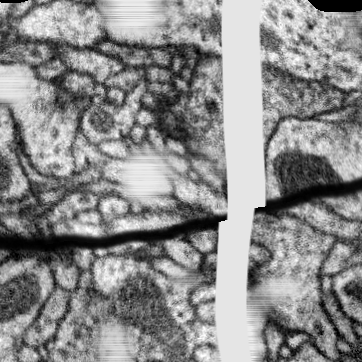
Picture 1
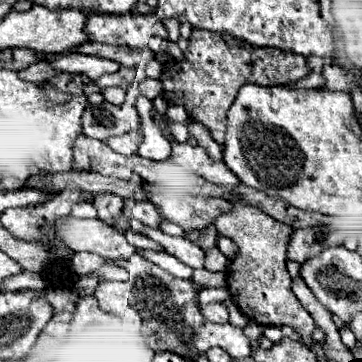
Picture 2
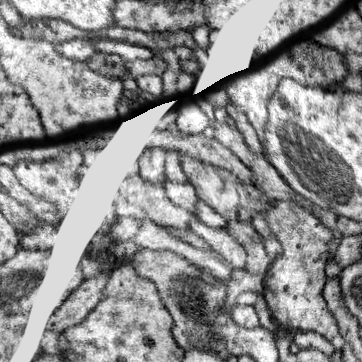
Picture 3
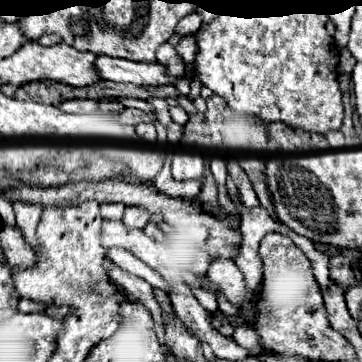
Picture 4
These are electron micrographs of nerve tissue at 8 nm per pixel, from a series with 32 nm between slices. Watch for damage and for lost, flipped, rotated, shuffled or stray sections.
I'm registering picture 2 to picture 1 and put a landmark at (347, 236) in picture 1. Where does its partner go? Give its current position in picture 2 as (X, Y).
(305, 227)

